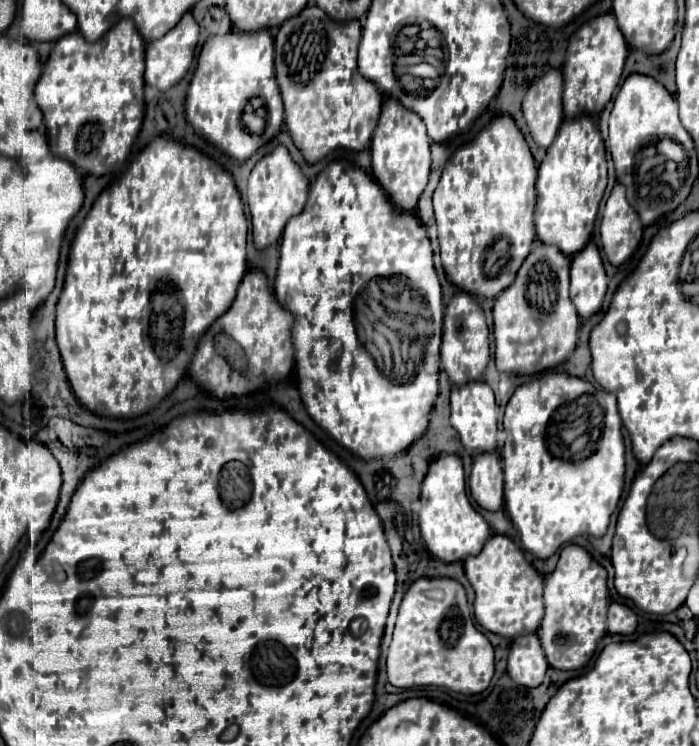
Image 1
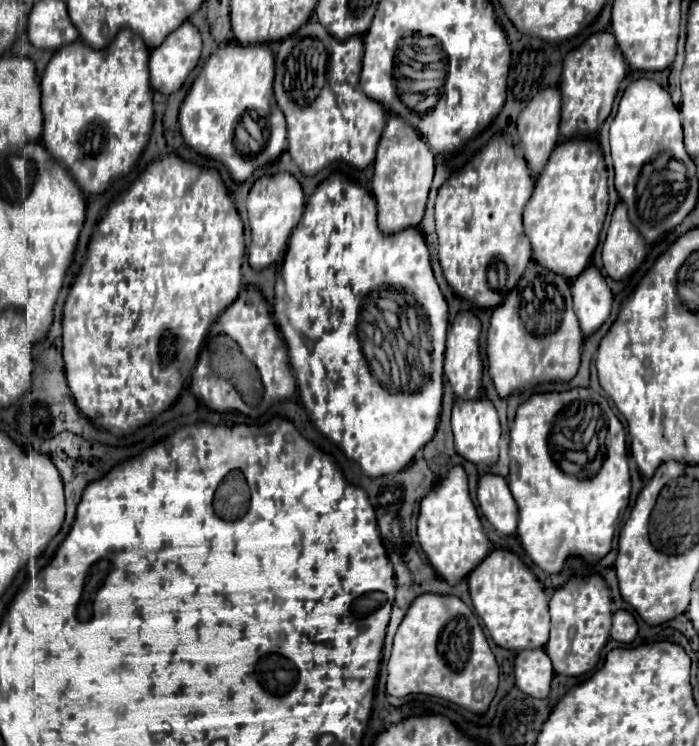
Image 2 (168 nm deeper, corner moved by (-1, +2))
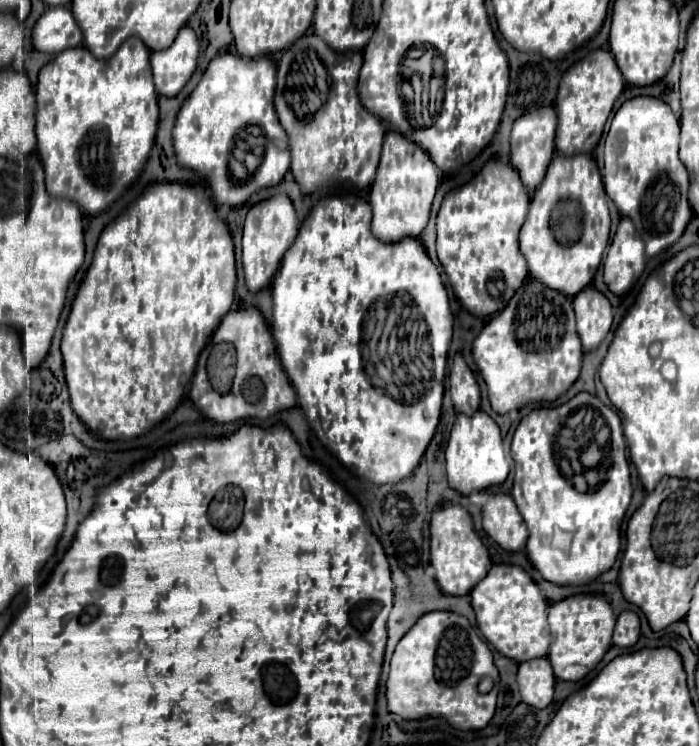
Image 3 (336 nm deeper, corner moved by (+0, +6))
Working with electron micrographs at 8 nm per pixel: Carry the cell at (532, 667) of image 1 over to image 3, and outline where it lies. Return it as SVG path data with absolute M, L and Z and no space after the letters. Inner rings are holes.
M535 657L519 663L517 683L521 699L527 705L535 709L545 709L553 699L553 685L555 685L555 675L547 657Z

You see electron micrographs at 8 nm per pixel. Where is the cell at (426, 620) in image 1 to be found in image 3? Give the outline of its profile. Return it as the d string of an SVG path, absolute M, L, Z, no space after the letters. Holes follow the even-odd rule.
M429 611L401 637L391 657L391 671L387 679L389 711L405 719L425 715L445 717L459 729L483 729L493 713L499 689L499 671L493 655L479 639L467 617L455 611ZM483 677L493 679L495 687L489 693L479 693L477 685Z

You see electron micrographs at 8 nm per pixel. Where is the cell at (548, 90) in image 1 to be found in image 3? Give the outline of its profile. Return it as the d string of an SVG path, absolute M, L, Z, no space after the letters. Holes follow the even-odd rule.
M551 105L539 107L533 113L521 115L513 123L513 131L511 131L511 165L515 169L519 169L521 181L525 183L529 193L533 193L539 187L539 183L543 181L547 165L549 165L549 161L555 153L555 129L557 129L557 113Z

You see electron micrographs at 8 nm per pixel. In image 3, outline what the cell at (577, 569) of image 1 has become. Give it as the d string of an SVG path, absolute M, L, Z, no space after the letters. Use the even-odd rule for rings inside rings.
M571 595L549 607L551 647L547 659L555 669L555 677L563 681L579 681L597 667L607 649L611 647L611 633L615 627L615 615L609 601L603 595Z

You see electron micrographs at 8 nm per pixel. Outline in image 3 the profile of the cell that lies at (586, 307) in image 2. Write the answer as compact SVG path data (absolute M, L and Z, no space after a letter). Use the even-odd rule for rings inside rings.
M587 285L573 297L573 309L583 351L599 347L613 323L613 307L609 299L593 285Z

